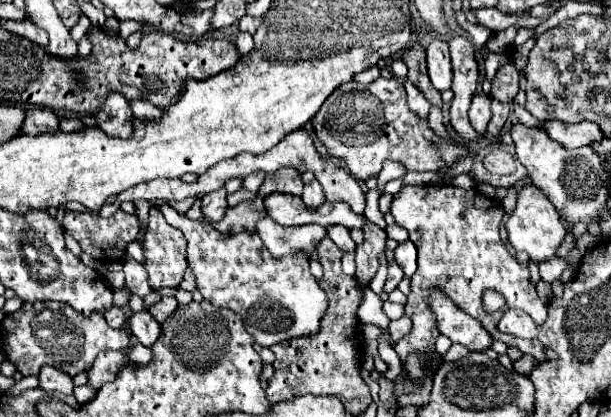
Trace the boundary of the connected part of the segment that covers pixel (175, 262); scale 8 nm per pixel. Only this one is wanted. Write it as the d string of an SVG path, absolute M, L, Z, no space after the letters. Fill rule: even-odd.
M151 207L143 247L145 247L143 265L149 273L151 289L179 287L187 271L185 261L187 241L179 229L167 225L165 217L161 217L157 207Z

